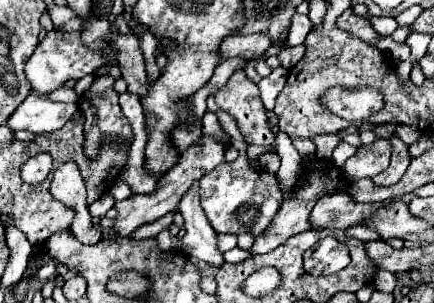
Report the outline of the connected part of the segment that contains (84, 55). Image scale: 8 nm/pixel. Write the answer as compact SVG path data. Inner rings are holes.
M50 30L44 40L38 44L38 50L32 54L32 58L26 64L26 76L30 78L32 90L36 90L42 96L48 96L50 92L62 88L68 80L80 80L86 74L96 72L100 66L106 66L106 58L100 50L86 48L82 42L82 30L78 32L62 32L62 30Z

